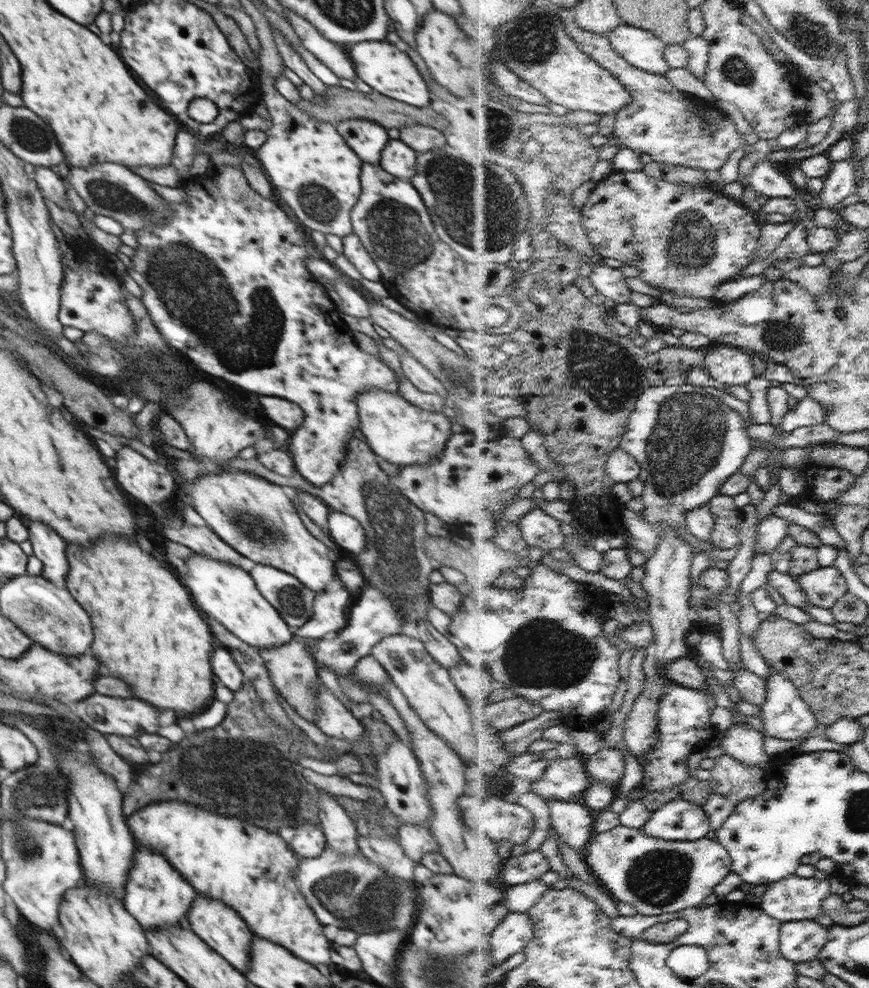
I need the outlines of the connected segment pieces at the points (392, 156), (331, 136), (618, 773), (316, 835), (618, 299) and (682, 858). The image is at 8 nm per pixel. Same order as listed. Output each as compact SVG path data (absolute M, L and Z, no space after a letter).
M389 139L380 154L380 166L392 176L410 180L417 173L416 152L400 139Z
M260 72L261 98L267 106L271 127L266 143L256 150L271 186L294 210L298 224L307 234L322 232L345 237L353 233L350 211L361 193L362 160L350 150L336 124L322 122L286 100L276 90L275 78Z
M616 747L603 748L586 760L592 782L606 782L614 788L626 774L625 754Z
M303 821L295 827L295 836L289 842L289 847L299 858L314 858L320 856L326 844L327 840L320 825Z
M604 264L597 265L588 282L616 304L631 303L634 291L628 282L629 277L622 268L612 268Z
M619 825L609 831L596 833L584 855L590 870L614 895L616 902L629 902L639 912L648 916L666 913L678 914L688 908L698 907L710 894L716 892L726 876L734 871L733 856L719 839L666 840L650 836L644 829Z

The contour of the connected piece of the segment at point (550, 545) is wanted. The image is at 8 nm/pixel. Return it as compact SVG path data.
M535 507L517 520L528 545L539 547L546 554L550 554L554 548L565 548L569 540L562 530L562 522L550 516L544 508Z

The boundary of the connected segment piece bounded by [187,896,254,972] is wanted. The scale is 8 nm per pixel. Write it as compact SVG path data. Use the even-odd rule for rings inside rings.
M198 896L194 904L187 912L188 926L204 941L210 948L213 948L220 956L223 956L238 972L246 972L246 966L250 960L250 944L254 935L245 920L222 902L212 900L210 897Z

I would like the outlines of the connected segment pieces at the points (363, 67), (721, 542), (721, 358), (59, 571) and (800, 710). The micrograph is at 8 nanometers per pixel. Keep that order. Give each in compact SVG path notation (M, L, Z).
M365 41L356 43L350 48L356 75L370 86L375 95L384 100L394 99L415 107L425 107L431 104L429 88L418 74L416 64L402 49L402 52L385 41Z
M719 494L709 504L716 514L717 526L714 530L713 544L721 549L742 545L743 509L736 506L734 497Z
M722 344L709 352L706 370L722 384L746 386L758 376L753 357L740 347Z
M30 522L27 530L34 549L34 556L42 565L41 576L48 581L65 580L70 568L68 565L67 543L50 526L42 522Z
M771 664L773 675L768 678L768 702L763 707L762 718L768 736L788 740L800 740L812 736L818 728L819 720L809 702L800 694L798 687L787 674Z

